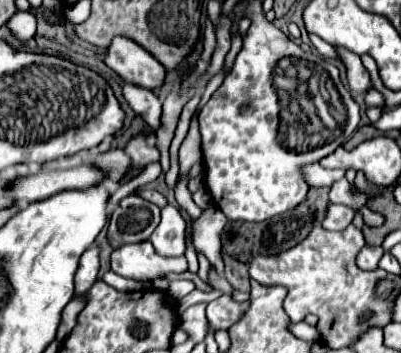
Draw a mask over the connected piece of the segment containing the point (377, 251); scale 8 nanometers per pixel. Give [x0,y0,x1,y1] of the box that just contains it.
[357,246,383,270]

